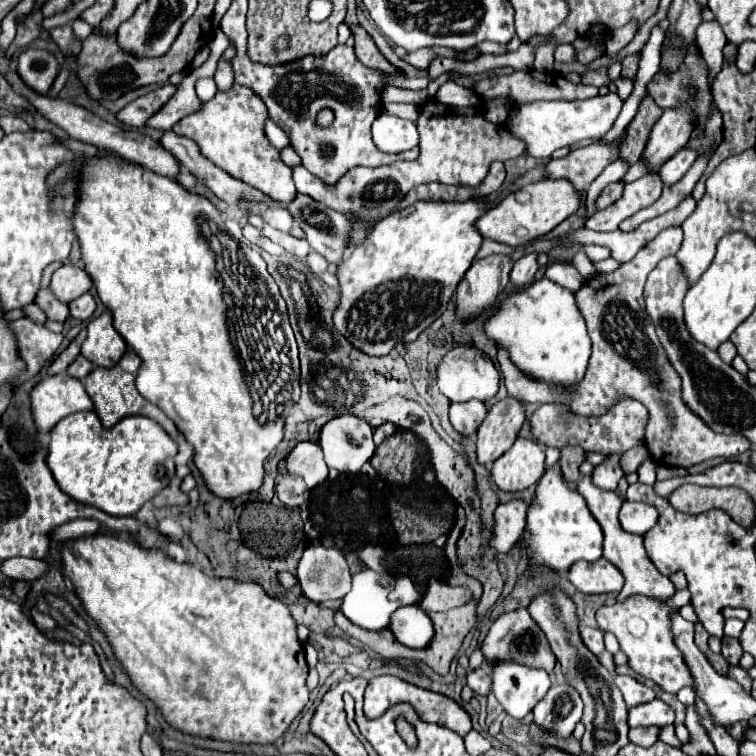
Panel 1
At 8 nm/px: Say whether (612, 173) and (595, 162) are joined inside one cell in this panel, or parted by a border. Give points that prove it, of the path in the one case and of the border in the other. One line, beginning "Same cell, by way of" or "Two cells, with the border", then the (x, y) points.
Two cells, with the border (587, 191), (588, 185), (591, 185), (591, 182), (612, 161), (618, 159)

